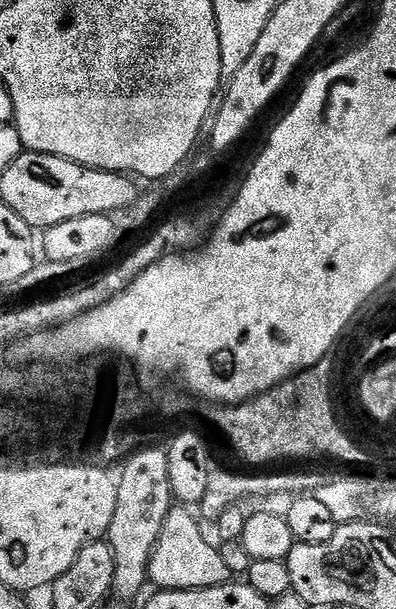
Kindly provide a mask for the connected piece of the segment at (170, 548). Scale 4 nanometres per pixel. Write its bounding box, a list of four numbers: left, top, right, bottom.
[148,506,233,589]

